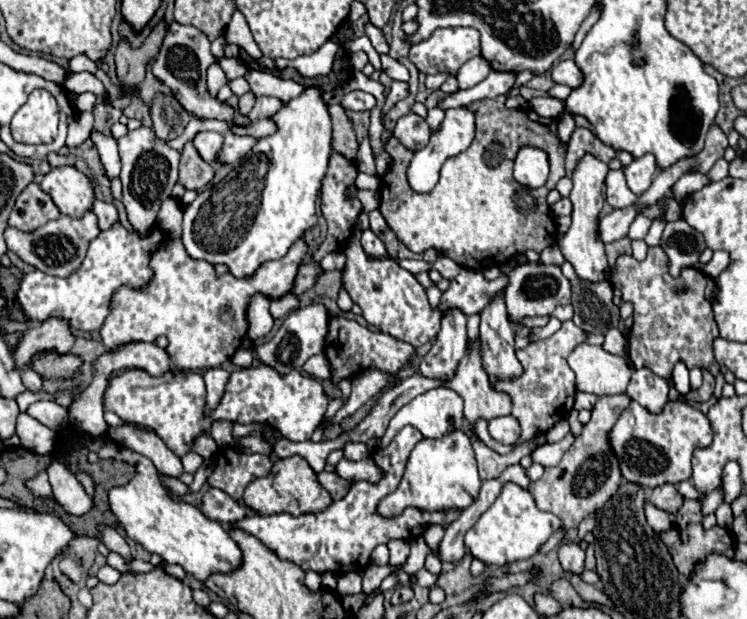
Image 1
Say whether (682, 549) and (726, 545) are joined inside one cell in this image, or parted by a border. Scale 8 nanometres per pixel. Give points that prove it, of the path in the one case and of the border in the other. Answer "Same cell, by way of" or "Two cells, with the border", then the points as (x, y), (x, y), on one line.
Same cell, by way of (706, 541)

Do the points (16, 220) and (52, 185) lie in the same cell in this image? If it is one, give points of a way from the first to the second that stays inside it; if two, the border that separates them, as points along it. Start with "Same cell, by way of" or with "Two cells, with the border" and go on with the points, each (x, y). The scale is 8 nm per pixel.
Two cells, with the border (38, 180), (40, 188), (52, 198), (61, 215)

